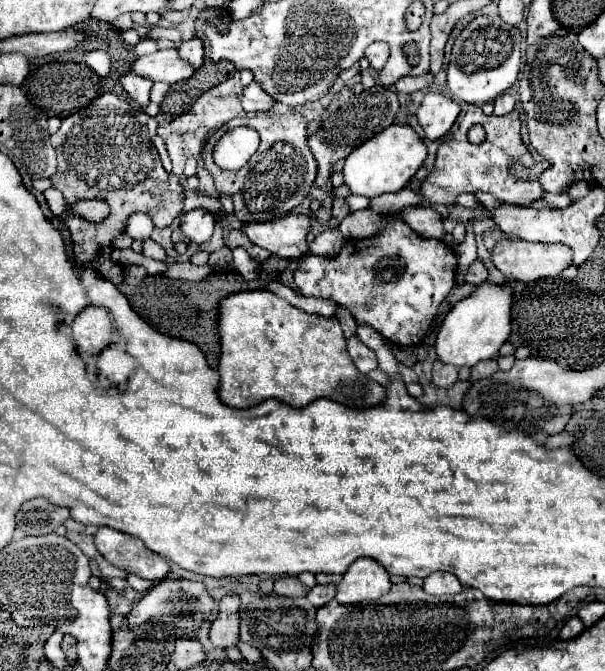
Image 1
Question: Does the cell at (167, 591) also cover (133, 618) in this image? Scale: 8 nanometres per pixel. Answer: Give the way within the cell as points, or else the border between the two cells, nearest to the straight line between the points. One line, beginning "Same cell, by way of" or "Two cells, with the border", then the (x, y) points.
Same cell, by way of (142, 617)

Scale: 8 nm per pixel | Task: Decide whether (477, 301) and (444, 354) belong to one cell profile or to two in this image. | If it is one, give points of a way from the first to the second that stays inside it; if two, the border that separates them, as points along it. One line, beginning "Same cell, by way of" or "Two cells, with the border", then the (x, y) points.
Same cell, by way of (465, 330)

